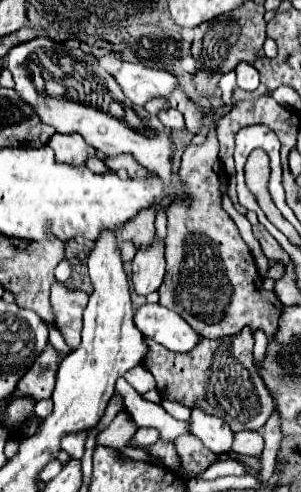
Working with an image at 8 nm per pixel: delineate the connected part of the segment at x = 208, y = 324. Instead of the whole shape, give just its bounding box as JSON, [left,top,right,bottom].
[159,128,283,338]

